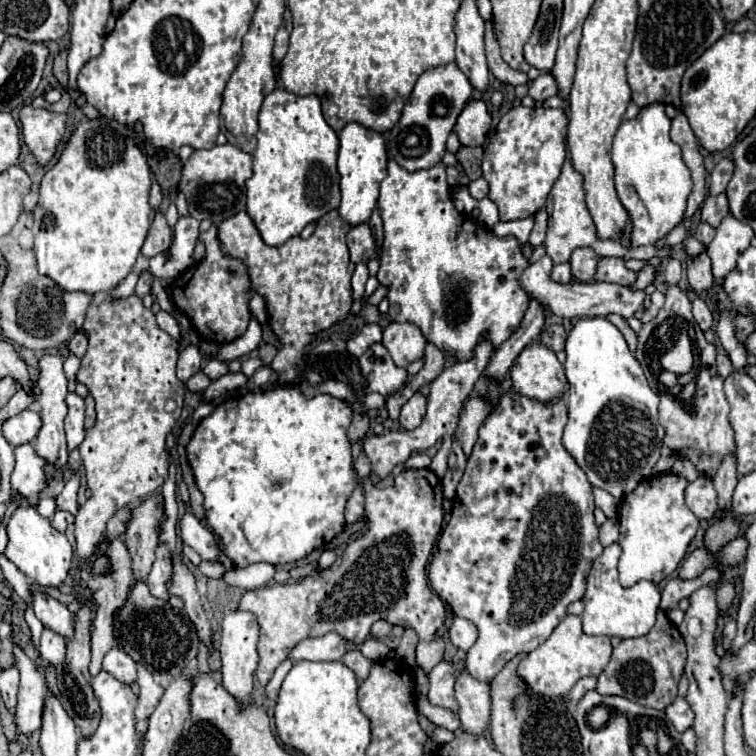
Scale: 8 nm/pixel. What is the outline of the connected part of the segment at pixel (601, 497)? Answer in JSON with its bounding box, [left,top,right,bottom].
[592,488,618,518]

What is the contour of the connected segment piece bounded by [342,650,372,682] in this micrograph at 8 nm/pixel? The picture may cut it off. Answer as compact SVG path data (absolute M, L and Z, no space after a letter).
M350 650L342 656L342 662L356 674L356 678L362 682L368 678L368 672L370 672L370 666L372 666L372 660L364 658L360 650Z

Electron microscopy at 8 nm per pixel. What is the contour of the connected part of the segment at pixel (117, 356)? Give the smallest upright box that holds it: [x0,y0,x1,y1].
[74,294,186,568]

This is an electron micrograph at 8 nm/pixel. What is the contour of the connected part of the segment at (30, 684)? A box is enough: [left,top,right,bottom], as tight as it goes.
[14,648,48,734]

